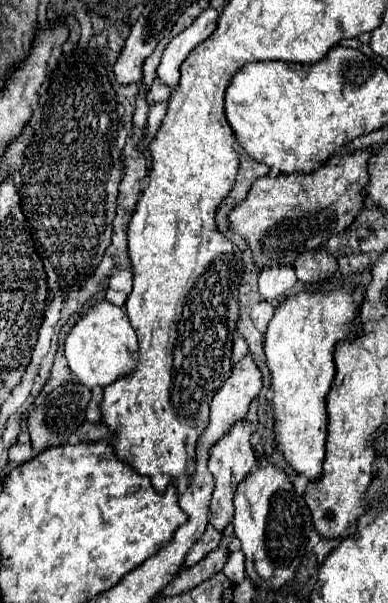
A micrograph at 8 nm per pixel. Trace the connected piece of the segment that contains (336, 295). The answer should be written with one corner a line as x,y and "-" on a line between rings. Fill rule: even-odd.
337,285
327,293
301,291
287,297
275,309
265,331
265,357
271,371
273,407
275,407
275,439
289,465
317,479
325,459
327,411
325,397
334,376
334,353
337,343
355,339
361,333
361,309
355,305
355,287

